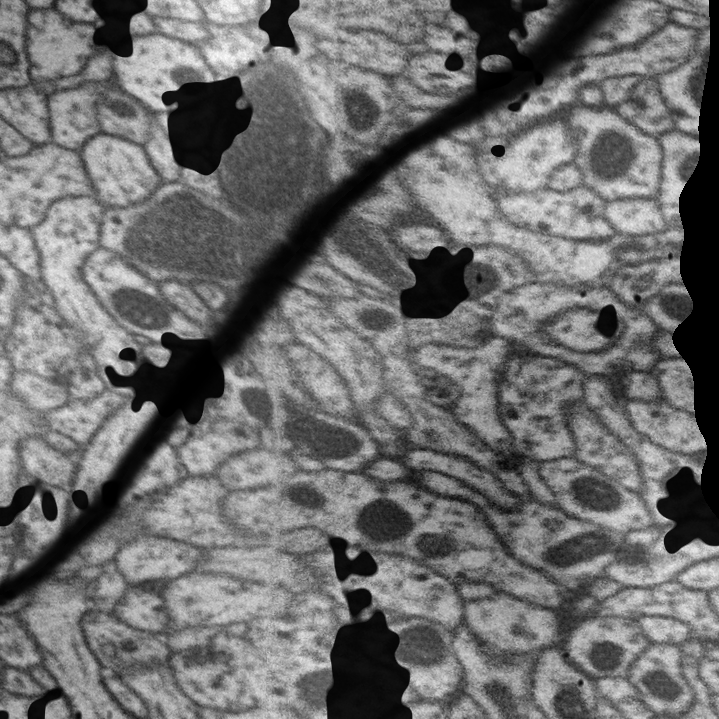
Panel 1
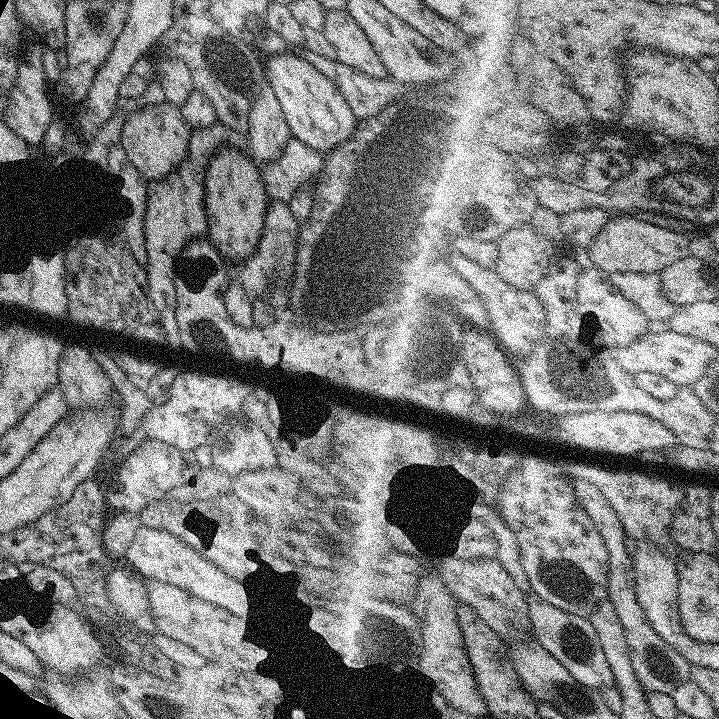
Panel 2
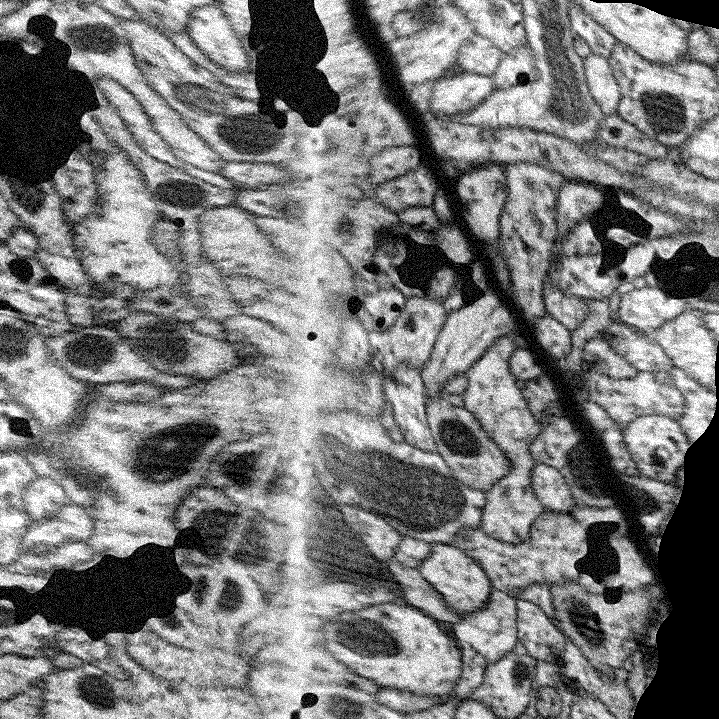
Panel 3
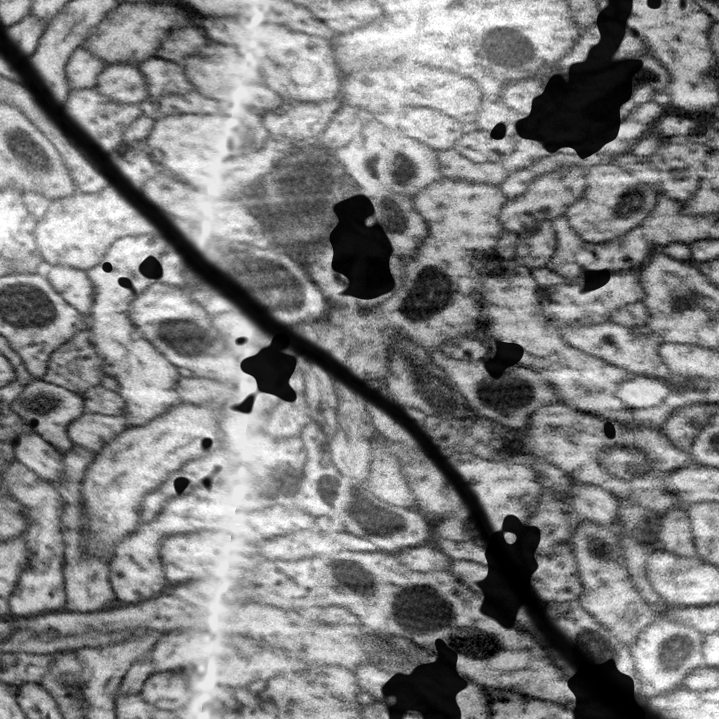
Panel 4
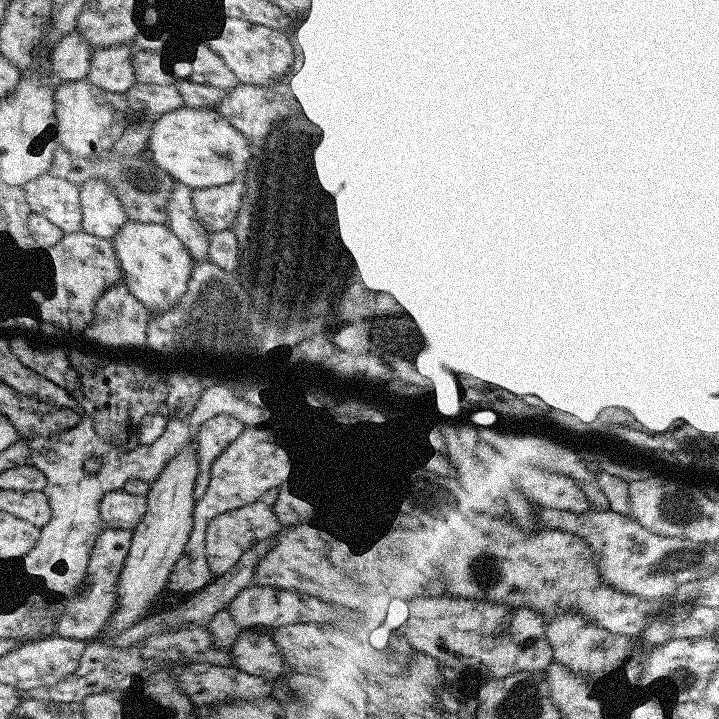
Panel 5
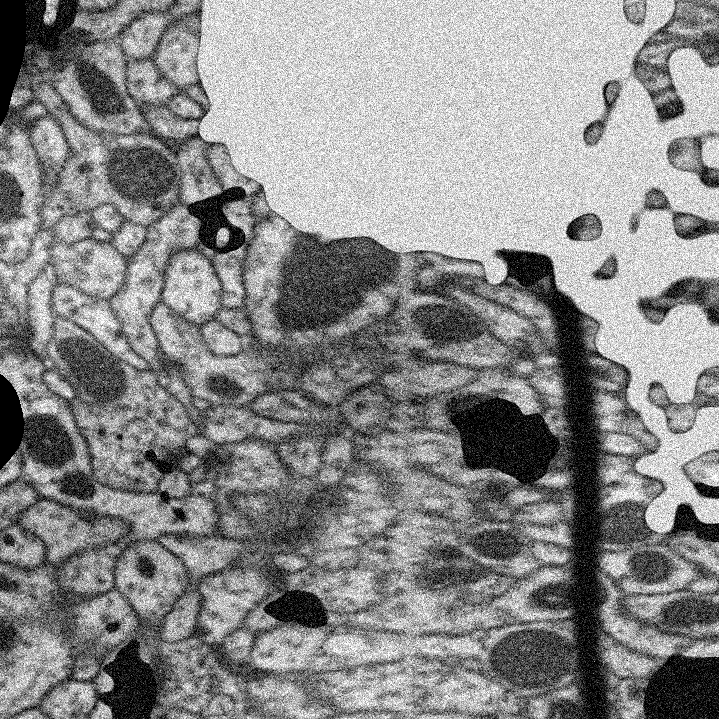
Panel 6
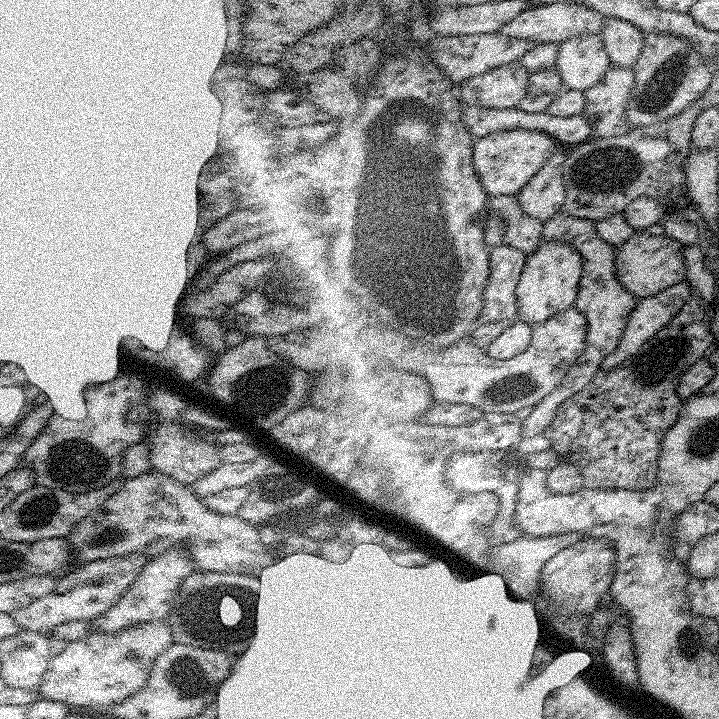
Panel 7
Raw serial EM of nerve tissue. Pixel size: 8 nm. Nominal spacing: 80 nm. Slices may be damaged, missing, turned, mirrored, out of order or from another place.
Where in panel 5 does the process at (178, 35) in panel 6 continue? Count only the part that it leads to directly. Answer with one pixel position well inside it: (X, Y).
(112, 69)

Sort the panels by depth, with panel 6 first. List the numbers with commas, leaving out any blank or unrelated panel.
6, 7, 2, 5, 1, 4, 3

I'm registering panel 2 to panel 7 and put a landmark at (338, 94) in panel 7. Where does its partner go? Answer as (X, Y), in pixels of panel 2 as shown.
(514, 121)

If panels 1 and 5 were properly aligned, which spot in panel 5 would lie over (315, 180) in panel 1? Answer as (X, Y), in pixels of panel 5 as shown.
(340, 256)

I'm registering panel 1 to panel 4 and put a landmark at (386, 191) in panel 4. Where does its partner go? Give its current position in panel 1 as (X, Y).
(344, 129)

